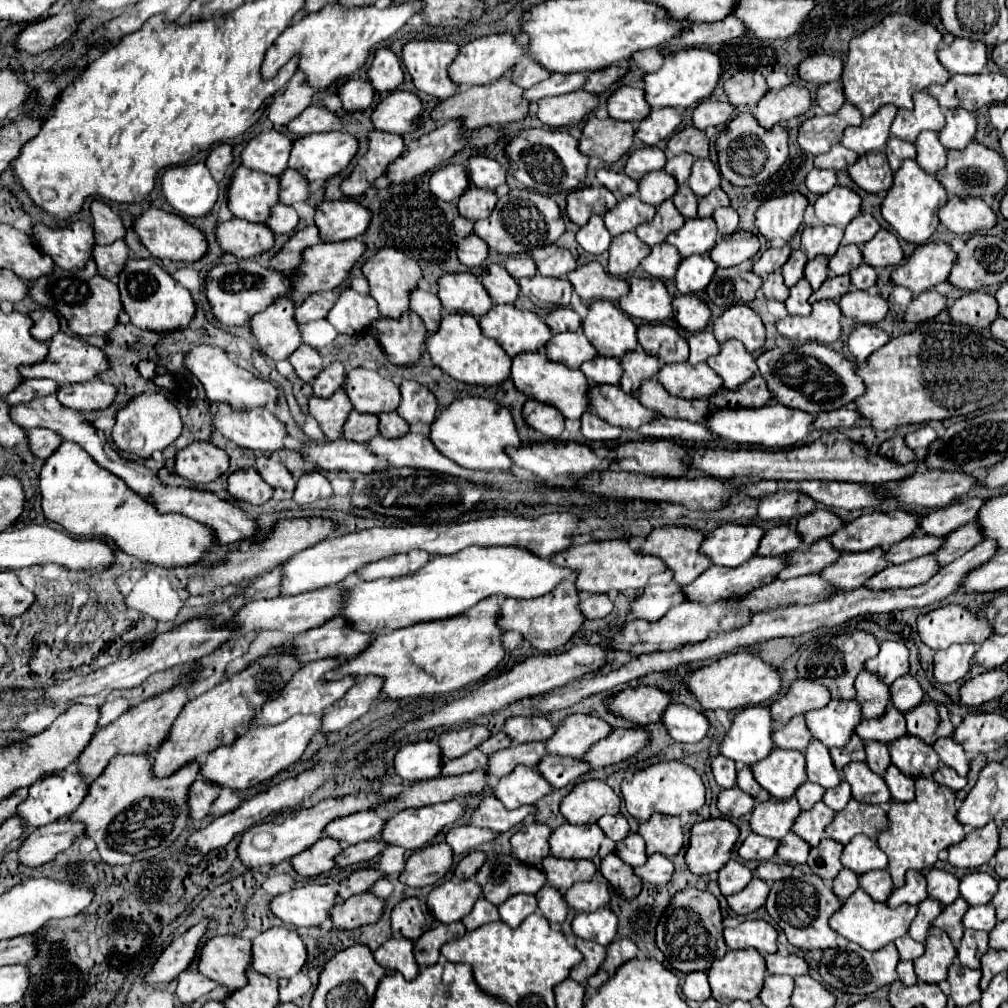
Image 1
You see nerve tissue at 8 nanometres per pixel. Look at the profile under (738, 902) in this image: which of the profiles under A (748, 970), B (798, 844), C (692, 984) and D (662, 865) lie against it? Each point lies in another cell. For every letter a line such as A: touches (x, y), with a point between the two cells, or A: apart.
A: apart
B: apart
C: apart
D: apart

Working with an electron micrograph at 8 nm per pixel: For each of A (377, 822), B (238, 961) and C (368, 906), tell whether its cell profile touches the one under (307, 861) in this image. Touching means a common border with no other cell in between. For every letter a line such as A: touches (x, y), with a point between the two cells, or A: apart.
A: touches (334, 838)
B: apart
C: apart

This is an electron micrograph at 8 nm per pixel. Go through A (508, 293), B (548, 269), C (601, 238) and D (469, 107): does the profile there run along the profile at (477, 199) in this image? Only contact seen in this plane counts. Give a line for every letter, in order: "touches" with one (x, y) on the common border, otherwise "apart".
A: apart
B: apart
C: apart
D: apart

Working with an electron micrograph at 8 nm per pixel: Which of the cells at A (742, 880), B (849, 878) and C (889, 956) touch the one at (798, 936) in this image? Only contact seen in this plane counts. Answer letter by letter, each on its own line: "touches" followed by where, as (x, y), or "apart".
A: apart
B: touches (835, 893)
C: touches (829, 948)

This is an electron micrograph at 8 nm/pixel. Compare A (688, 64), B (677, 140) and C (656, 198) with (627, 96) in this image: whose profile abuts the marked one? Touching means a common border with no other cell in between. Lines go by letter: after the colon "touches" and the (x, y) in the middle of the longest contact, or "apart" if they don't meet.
A: touches (645, 98)
B: apart
C: apart

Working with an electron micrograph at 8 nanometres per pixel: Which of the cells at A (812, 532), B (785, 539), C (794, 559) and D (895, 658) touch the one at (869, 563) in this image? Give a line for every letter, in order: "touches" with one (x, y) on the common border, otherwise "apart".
A: apart
B: apart
C: touches (831, 563)
D: apart

